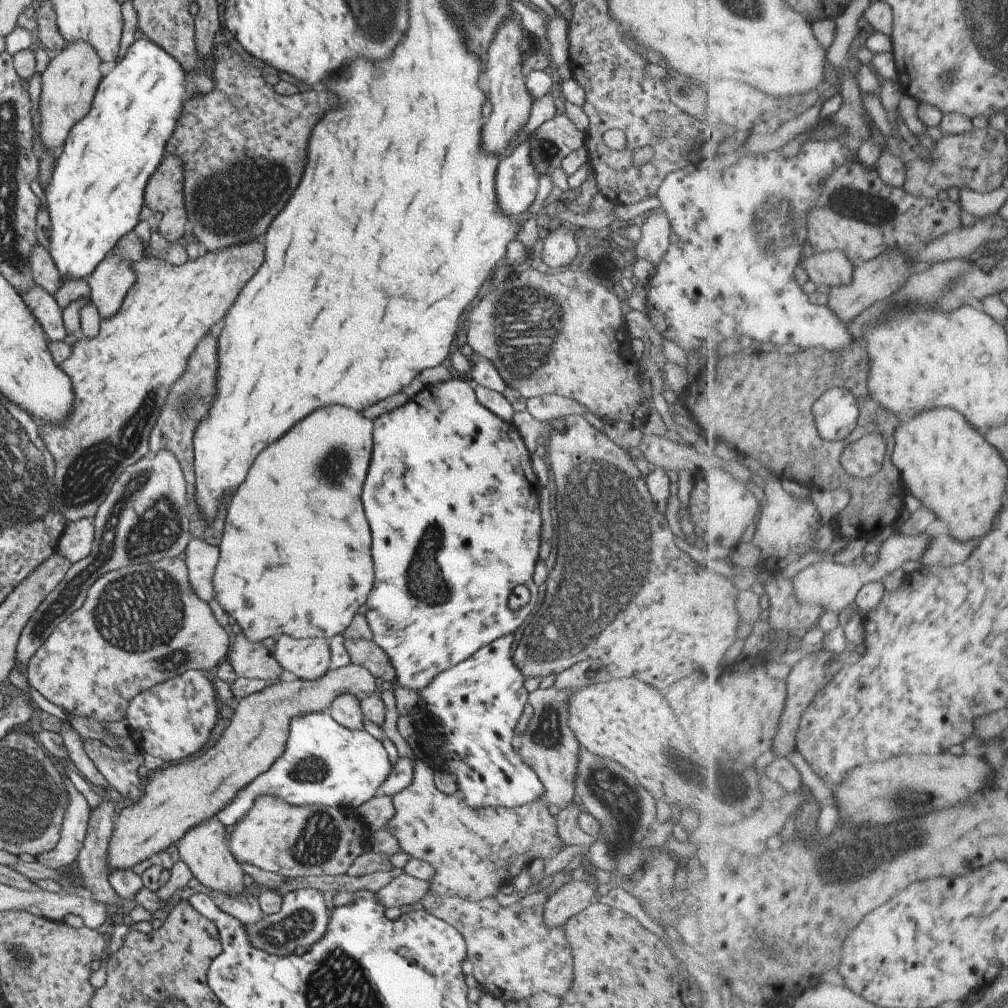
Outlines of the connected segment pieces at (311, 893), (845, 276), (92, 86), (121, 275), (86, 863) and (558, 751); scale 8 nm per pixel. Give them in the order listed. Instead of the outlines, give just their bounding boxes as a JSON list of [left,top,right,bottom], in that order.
[[246,888,329,956],[803,250,855,286],[38,40,104,148],[87,256,136,320],[74,800,122,908],[519,686,581,809]]

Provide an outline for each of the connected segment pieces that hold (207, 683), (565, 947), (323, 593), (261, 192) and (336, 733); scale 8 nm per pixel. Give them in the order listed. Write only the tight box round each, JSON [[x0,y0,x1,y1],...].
[[126,669,220,764],[421,893,574,1001],[212,406,375,643],[166,44,336,252],[216,711,392,826]]

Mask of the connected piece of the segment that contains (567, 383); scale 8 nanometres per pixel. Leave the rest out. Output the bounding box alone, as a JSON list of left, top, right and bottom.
[466,263,648,427]

